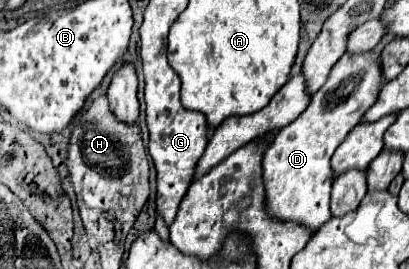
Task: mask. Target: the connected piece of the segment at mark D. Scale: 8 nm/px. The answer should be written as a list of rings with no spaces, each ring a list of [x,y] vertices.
[[[369,50],[361,54],[347,52],[341,56],[341,60],[333,66],[327,82],[321,86],[321,90],[317,90],[311,96],[307,110],[295,122],[281,128],[263,154],[263,180],[267,190],[269,214],[273,214],[279,220],[293,220],[311,226],[313,232],[319,230],[331,218],[331,210],[329,210],[331,184],[333,184],[331,156],[337,150],[337,146],[345,140],[345,136],[363,120],[363,114],[369,110],[369,106],[373,106],[373,100],[377,100],[381,86],[383,86],[383,74],[381,74],[379,54]]]

